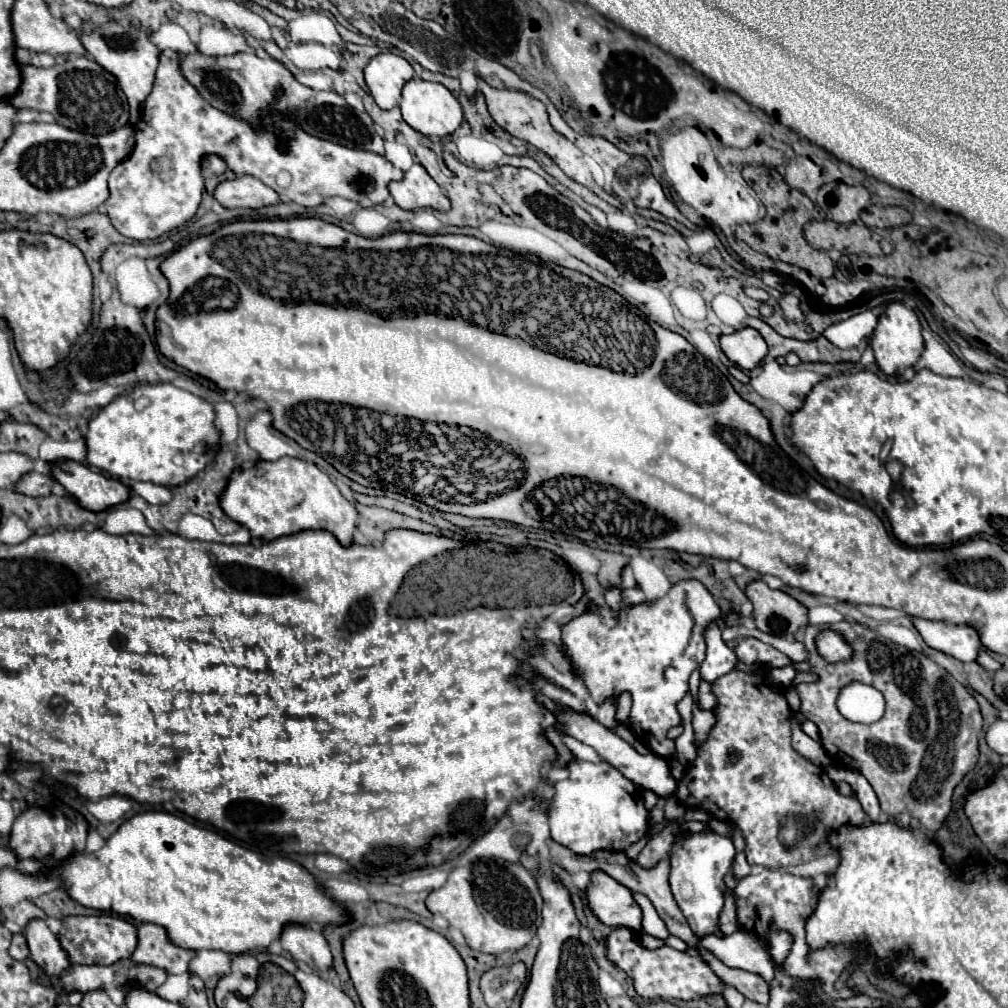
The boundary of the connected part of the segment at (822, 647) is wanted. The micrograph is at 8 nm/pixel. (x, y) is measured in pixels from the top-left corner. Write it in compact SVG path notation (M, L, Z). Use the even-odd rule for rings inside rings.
M821 630L821 634L817 634L817 652L827 662L843 662L845 658L853 658L853 648L835 630Z

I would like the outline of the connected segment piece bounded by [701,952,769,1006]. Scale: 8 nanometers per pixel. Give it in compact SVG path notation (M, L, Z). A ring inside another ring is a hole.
M701 952L701 956L711 964L711 968L715 970L715 974L729 986L737 988L743 996L747 996L753 1002L765 1004L769 1002L769 984L759 976L759 974L751 974L745 970L735 970L735 968L727 968L725 964L721 964L713 954L709 952Z

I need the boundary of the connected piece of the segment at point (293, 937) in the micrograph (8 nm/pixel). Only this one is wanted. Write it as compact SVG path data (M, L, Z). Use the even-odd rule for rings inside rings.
M287 924L279 942L283 950L289 952L291 958L297 962L313 966L321 972L329 972L333 968L333 956L327 946L327 940L321 932L309 926Z

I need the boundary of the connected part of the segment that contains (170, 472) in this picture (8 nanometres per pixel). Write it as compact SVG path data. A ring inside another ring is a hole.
M139 384L133 392L117 396L111 404L107 404L89 420L85 434L87 464L121 480L179 486L193 478L197 472L201 472L209 462L213 462L219 450L219 432L213 426L213 420L213 406L183 388L177 388L173 384ZM173 458L183 458L183 464L175 464Z

